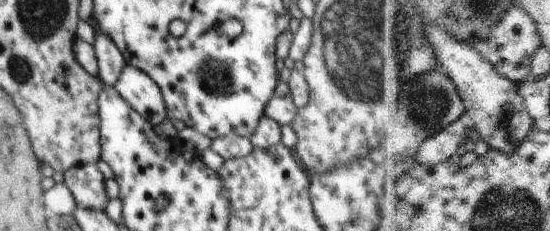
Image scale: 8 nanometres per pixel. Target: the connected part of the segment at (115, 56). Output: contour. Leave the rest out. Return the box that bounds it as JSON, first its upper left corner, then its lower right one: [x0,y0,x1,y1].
[94,26,126,87]

